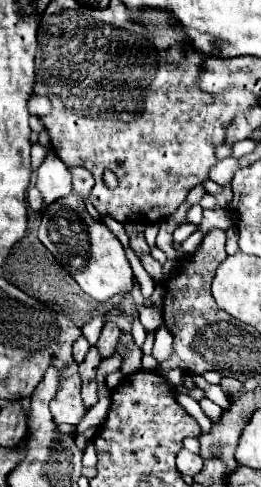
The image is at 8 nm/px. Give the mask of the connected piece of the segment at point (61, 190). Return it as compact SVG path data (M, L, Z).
M50 153L46 157L46 161L40 165L38 177L36 177L36 187L38 187L38 191L42 195L42 203L44 203L44 207L38 211L40 215L44 213L44 209L50 203L54 203L70 193L72 175L70 175L68 167L54 153Z

